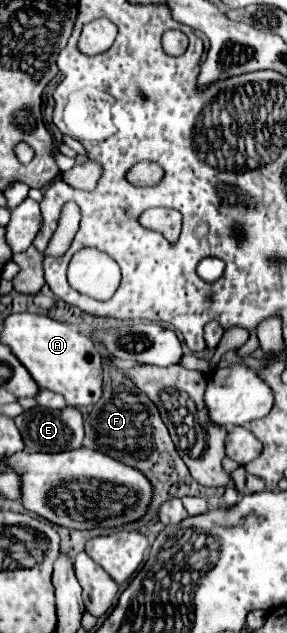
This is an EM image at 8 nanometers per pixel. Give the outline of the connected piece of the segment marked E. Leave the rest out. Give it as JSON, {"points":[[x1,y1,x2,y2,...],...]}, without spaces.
{"points":[[34,406,16,418,24,446,30,452,64,452,82,446,82,414,66,406,62,410]]}

